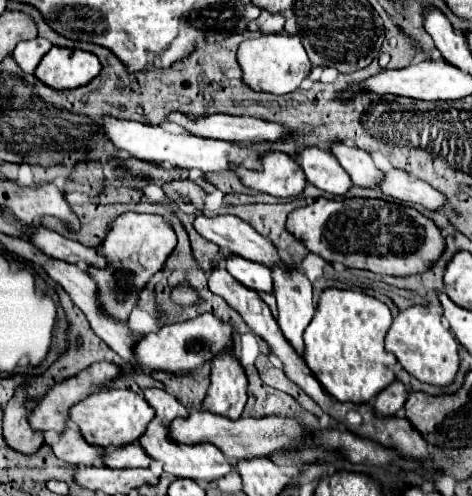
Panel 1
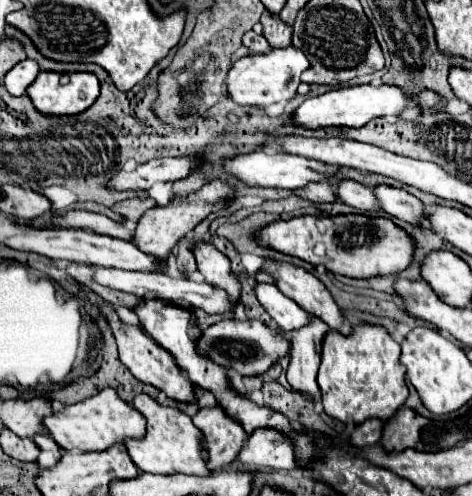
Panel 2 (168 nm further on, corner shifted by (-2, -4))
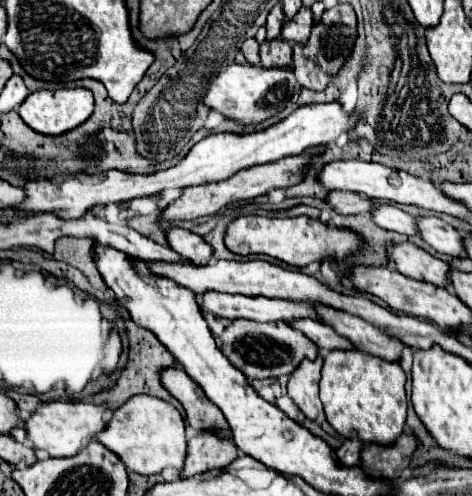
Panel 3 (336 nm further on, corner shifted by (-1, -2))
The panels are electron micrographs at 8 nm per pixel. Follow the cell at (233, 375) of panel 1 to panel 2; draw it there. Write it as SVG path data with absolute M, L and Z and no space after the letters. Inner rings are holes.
M221 406L201 408L193 416L195 428L203 434L203 444L207 448L207 466L211 470L219 470L231 464L239 448L245 444L245 432L241 424L231 420Z

